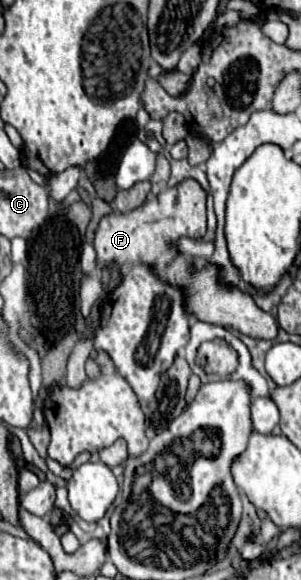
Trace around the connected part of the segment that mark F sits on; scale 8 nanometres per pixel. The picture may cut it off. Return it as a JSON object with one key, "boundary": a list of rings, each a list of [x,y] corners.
{"boundary":[[[183,179],[175,187],[161,191],[149,203],[143,203],[131,213],[113,213],[113,215],[103,217],[95,235],[95,251],[97,251],[99,267],[111,265],[111,263],[155,265],[161,279],[181,285],[185,289],[185,295],[189,297],[187,301],[189,311],[195,313],[197,319],[233,327],[255,339],[275,339],[277,335],[275,317],[271,313],[261,311],[255,305],[251,295],[241,293],[239,289],[225,289],[217,281],[217,269],[213,269],[211,265],[207,265],[205,269],[193,269],[191,259],[171,249],[169,243],[173,239],[179,239],[179,237],[201,239],[205,235],[207,231],[205,201],[207,201],[207,191],[195,179]]]}

